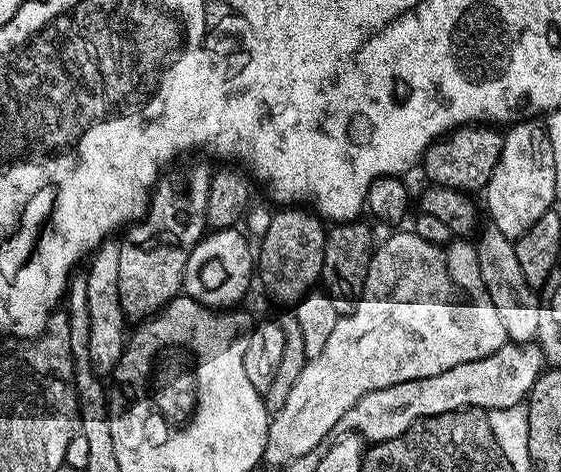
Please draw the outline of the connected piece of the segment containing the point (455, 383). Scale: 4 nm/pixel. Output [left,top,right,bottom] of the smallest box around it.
[337,343,543,443]

